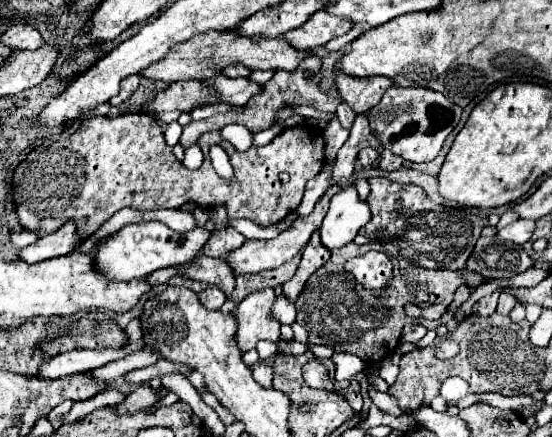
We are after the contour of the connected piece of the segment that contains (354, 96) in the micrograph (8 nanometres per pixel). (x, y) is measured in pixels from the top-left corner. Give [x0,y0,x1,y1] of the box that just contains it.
[336,73,392,113]

